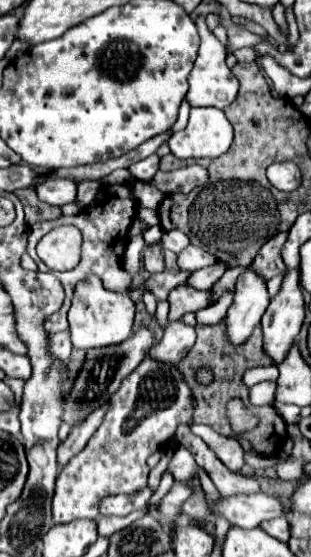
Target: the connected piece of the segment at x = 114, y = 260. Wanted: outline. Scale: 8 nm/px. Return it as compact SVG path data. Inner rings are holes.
M104 184L98 192L98 196L92 200L92 204L82 210L80 214L76 216L60 216L56 220L44 220L44 222L36 222L34 226L30 227L30 236L28 237L27 253L34 259L34 262L38 264L38 270L42 272L50 272L46 268L46 264L36 256L36 244L38 240L50 232L52 228L56 226L62 226L62 224L74 224L80 228L82 232L82 260L78 262L78 266L70 272L56 272L58 274L58 280L62 282L64 286L64 292L66 292L66 300L64 300L64 306L54 312L52 316L48 316L44 320L44 330L46 334L56 334L56 332L62 332L68 328L68 320L66 320L66 312L68 312L68 304L70 304L70 298L72 298L72 292L74 292L74 286L84 280L86 276L90 274L96 274L102 278L104 286L106 288L112 288L112 290L130 290L130 274L126 270L122 270L122 256L124 256L124 248L126 248L126 242L128 242L128 228L130 224L134 222L136 218L136 200L134 200L134 194L132 194L132 188L130 184Z

